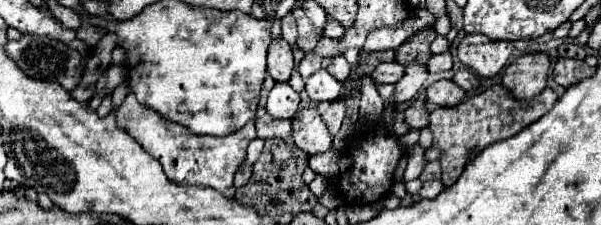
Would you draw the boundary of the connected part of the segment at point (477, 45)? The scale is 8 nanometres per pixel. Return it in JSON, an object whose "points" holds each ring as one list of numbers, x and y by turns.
{"points":[[465,35,459,43,459,61,479,77,495,77,513,51,513,43,493,43,485,35]]}

